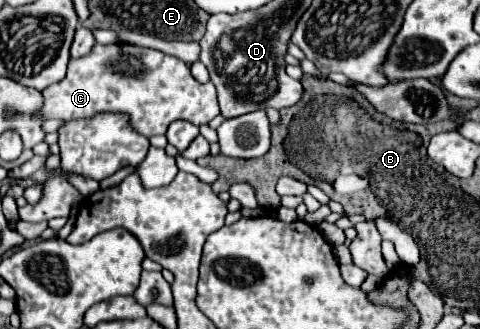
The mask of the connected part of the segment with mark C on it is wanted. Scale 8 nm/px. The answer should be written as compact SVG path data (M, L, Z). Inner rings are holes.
M130 43L124 45L96 45L90 55L82 59L70 59L68 73L60 83L54 83L42 91L44 95L44 107L42 117L44 119L62 119L62 121L76 121L76 119L92 119L100 113L124 113L130 117L130 125L134 131L138 131L144 137L162 135L166 127L174 119L186 119L194 125L202 125L212 121L218 113L218 97L214 83L198 83L188 65L176 57L170 57L156 49L144 49Z

